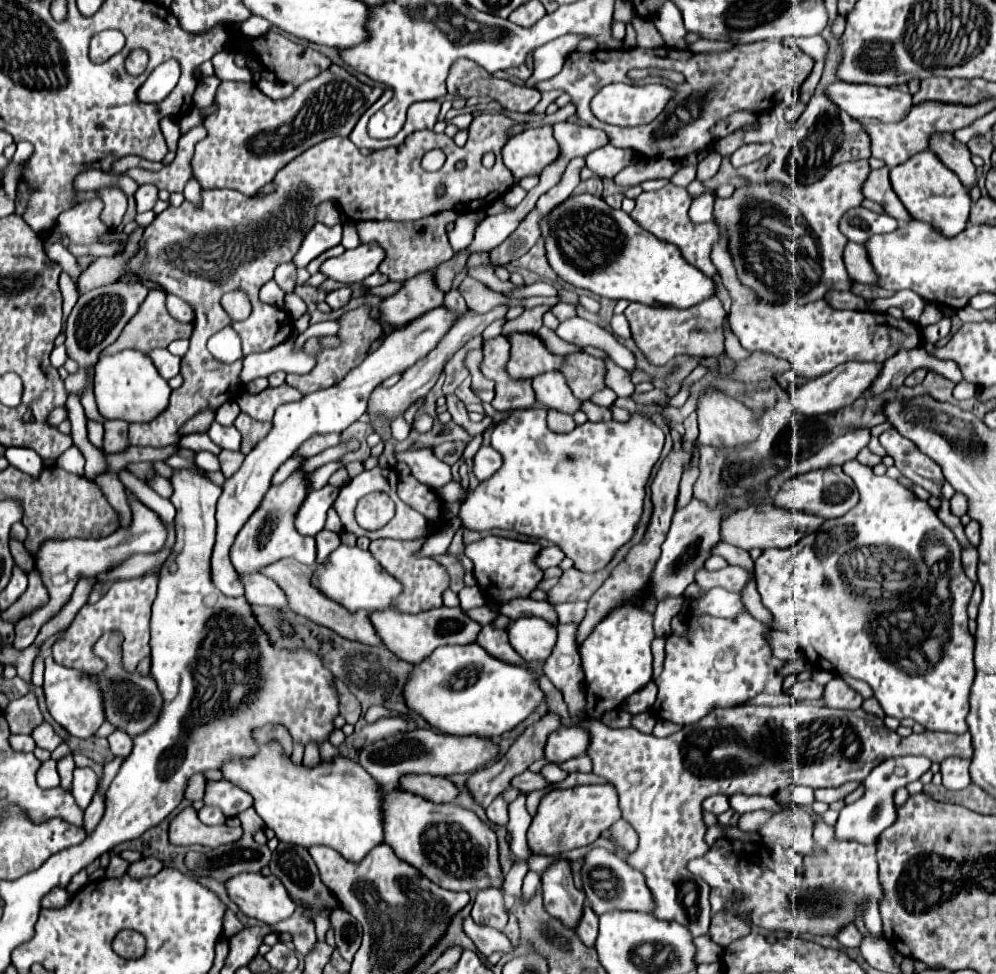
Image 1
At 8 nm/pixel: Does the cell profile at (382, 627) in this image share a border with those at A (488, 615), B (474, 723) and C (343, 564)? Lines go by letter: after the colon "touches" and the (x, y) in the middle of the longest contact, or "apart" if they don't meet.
A: touches (473, 618)
B: touches (443, 645)
C: touches (382, 609)

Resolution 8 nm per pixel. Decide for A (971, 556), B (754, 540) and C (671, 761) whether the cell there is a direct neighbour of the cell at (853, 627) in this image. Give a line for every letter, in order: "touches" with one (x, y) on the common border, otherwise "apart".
A: touches (964, 567)
B: touches (796, 541)
C: touches (946, 731)

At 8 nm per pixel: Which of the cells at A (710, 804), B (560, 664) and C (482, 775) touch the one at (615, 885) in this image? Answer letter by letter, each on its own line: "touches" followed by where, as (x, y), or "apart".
A: apart
B: apart
C: apart

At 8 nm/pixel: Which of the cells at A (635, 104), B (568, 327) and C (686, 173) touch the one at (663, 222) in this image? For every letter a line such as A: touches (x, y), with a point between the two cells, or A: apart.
A: apart
B: apart
C: touches (677, 185)

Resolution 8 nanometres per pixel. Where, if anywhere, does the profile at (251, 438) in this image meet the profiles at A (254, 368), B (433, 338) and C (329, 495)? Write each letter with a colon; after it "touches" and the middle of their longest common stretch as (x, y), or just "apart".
A: apart
B: touches (260, 439)
C: apart

